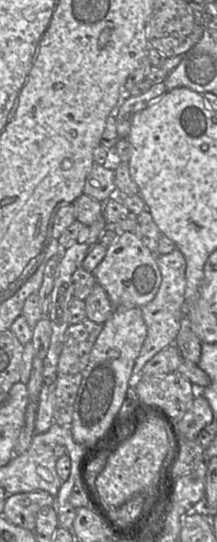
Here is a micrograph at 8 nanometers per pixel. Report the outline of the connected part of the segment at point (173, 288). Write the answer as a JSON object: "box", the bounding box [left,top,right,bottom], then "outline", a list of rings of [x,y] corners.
{"box":[133,248,186,379],"outline":[[[176,248],[169,254],[156,256],[156,261],[161,272],[162,282],[155,298],[141,308],[143,319],[147,326],[147,337],[135,362],[133,379],[141,375],[144,366],[157,353],[175,344],[183,316],[183,308],[185,307],[186,260],[184,255]]]}

